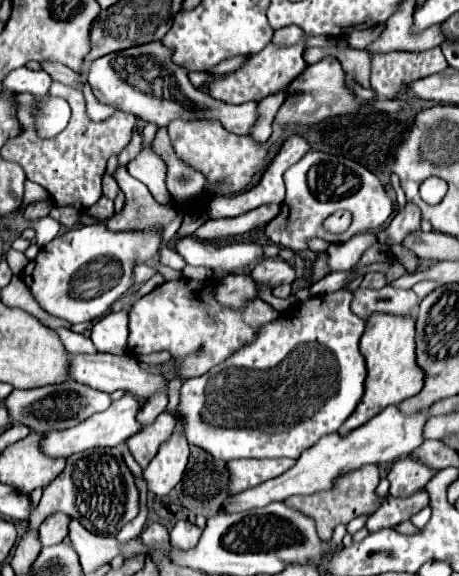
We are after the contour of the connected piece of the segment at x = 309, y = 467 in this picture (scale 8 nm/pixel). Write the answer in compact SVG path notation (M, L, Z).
M389 405L379 415L375 415L371 421L349 431L343 437L339 433L325 435L315 447L307 449L297 459L297 463L289 471L285 471L281 477L229 497L219 511L221 513L241 513L241 511L247 511L253 507L265 507L267 503L273 503L273 501L285 501L293 495L311 495L315 491L325 491L327 487L331 487L335 477L345 475L353 469L359 469L369 463L379 465L385 461L395 461L395 459L407 457L423 443L423 427L425 427L427 419L429 419L429 409L421 409L417 413L405 415L405 413L401 413L401 409L397 405Z

